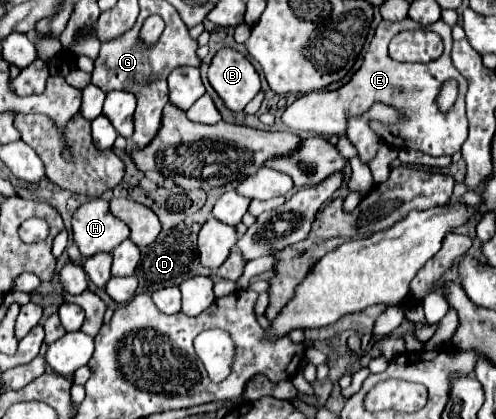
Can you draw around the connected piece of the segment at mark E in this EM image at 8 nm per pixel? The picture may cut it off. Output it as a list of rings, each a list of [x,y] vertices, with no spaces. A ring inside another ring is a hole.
[[[405,18],[401,22],[381,20],[375,30],[375,36],[369,44],[369,50],[363,58],[363,64],[353,74],[353,78],[335,92],[309,92],[309,94],[297,98],[283,112],[285,126],[289,126],[297,132],[315,132],[319,136],[339,136],[341,138],[347,134],[349,116],[363,116],[373,102],[387,102],[395,108],[411,110],[411,118],[407,118],[407,122],[403,122],[401,126],[383,126],[381,122],[369,122],[371,130],[375,134],[379,134],[379,138],[385,144],[389,144],[397,150],[413,148],[413,150],[419,150],[429,156],[445,156],[445,154],[453,156],[455,152],[459,152],[461,144],[467,138],[467,116],[465,116],[467,80],[463,78],[463,74],[459,74],[459,70],[451,62],[451,44],[453,44],[451,26],[447,26],[443,20],[437,20],[435,24],[429,26],[429,30],[441,34],[443,42],[445,42],[445,50],[443,50],[441,58],[437,58],[435,62],[427,62],[427,64],[395,62],[387,50],[393,36],[397,36],[401,30],[415,30],[417,26],[419,24],[413,22],[411,18]],[[449,78],[455,78],[459,82],[459,102],[455,102],[453,110],[443,114],[435,106],[435,94],[439,92],[439,86]]]

